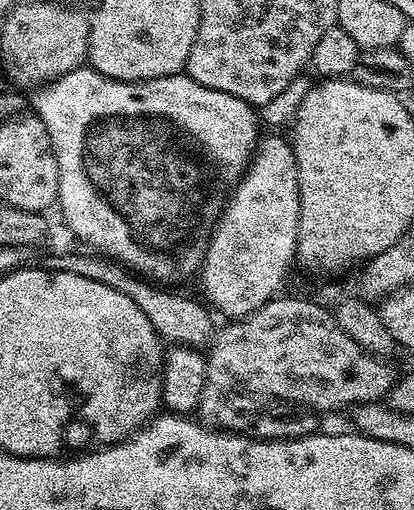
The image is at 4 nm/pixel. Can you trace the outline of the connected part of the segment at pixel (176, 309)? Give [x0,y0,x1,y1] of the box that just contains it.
[40,252,216,348]

